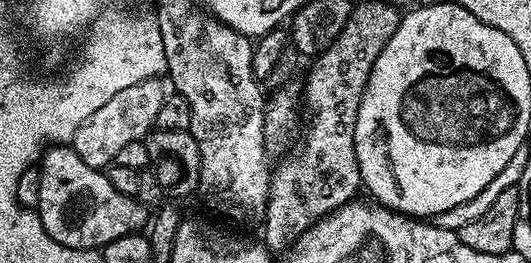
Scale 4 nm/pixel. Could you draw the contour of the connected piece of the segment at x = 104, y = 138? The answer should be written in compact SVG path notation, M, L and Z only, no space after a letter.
M147 77L141 83L133 83L133 87L125 87L125 91L117 91L117 95L113 95L113 99L105 103L105 107L97 107L97 111L93 111L93 115L89 115L89 119L85 119L81 127L77 127L69 145L78 155L80 162L86 168L87 165L91 168L88 170L106 170L114 162L121 147L126 147L134 140L144 140L147 134L156 128L155 120L165 98L161 82L159 77Z

